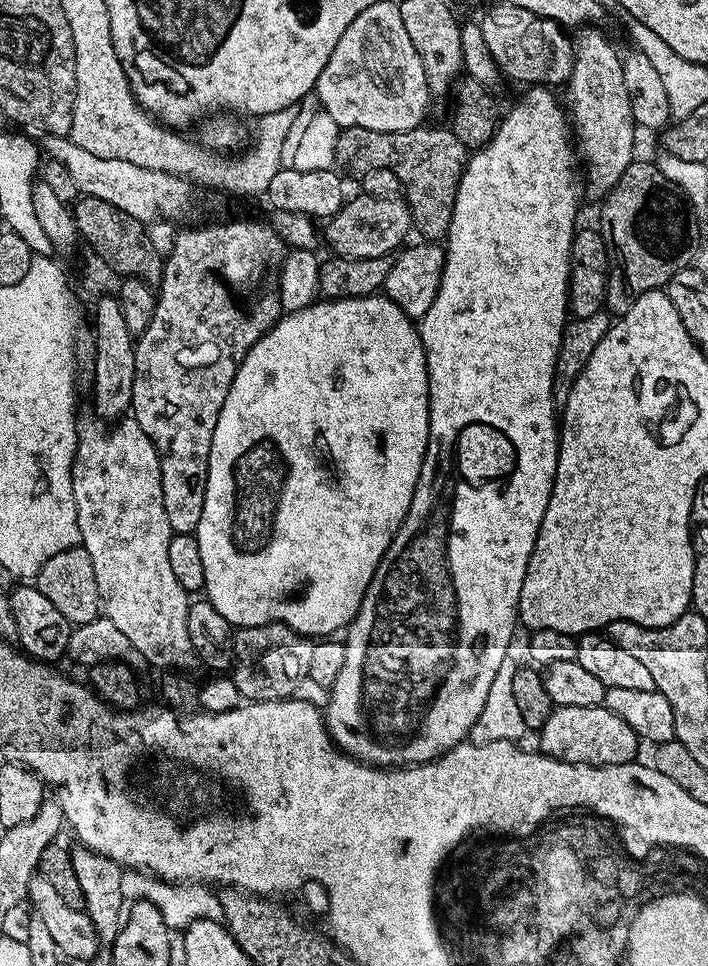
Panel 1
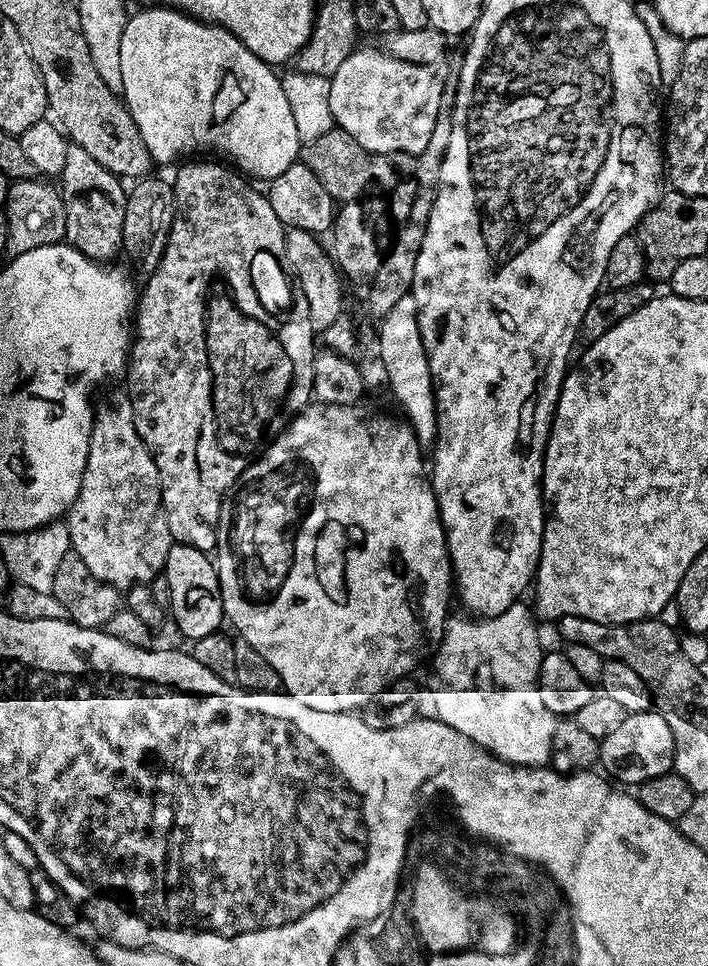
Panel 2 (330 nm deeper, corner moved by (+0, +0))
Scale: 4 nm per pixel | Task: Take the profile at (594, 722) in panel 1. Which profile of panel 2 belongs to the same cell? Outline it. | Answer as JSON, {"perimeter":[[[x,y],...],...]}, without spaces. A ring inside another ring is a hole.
{"perimeter":[[[655,710],[631,713],[626,722],[622,722],[622,726],[616,727],[600,741],[599,767],[601,769],[604,767],[603,771],[613,781],[624,786],[639,786],[650,778],[658,778],[673,771],[673,762],[674,734],[670,734],[666,718],[662,718],[662,714]]]}

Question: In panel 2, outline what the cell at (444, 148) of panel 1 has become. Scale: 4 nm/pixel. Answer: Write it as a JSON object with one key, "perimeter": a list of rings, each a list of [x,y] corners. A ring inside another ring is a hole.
{"perimeter":[[[335,126],[322,137],[315,138],[303,145],[302,163],[310,170],[314,170],[318,182],[322,182],[322,186],[326,186],[326,194],[330,194],[333,201],[336,202],[360,202],[365,198],[380,198],[380,195],[383,197],[385,194],[390,194],[394,190],[394,186],[398,186],[400,182],[411,177],[416,170],[416,157],[405,152],[371,152],[358,146],[358,142],[354,142],[354,138],[350,138],[350,134],[346,134]]]}

